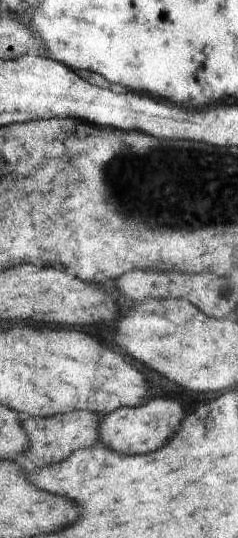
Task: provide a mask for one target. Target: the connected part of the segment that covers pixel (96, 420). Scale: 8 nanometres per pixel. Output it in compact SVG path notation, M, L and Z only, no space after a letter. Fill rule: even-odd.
M78 410L66 416L51 416L46 418L26 418L26 432L30 432L30 450L28 456L44 458L44 462L58 462L68 458L76 448L90 448L98 440L102 415L90 411ZM48 444L48 448L46 448Z

